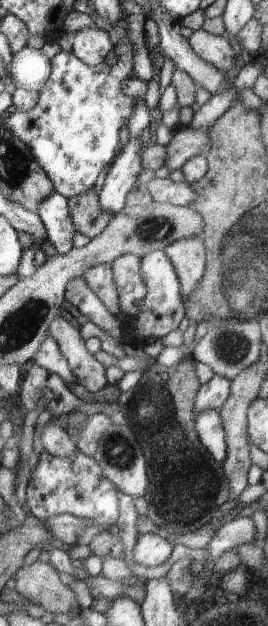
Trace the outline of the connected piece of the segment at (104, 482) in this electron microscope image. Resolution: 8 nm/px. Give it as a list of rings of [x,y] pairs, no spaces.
[[[80,450],[74,457],[58,457],[47,452],[40,454],[38,464],[28,480],[26,507],[38,519],[67,513],[105,527],[112,527],[120,517],[117,486],[105,476],[95,458]]]

